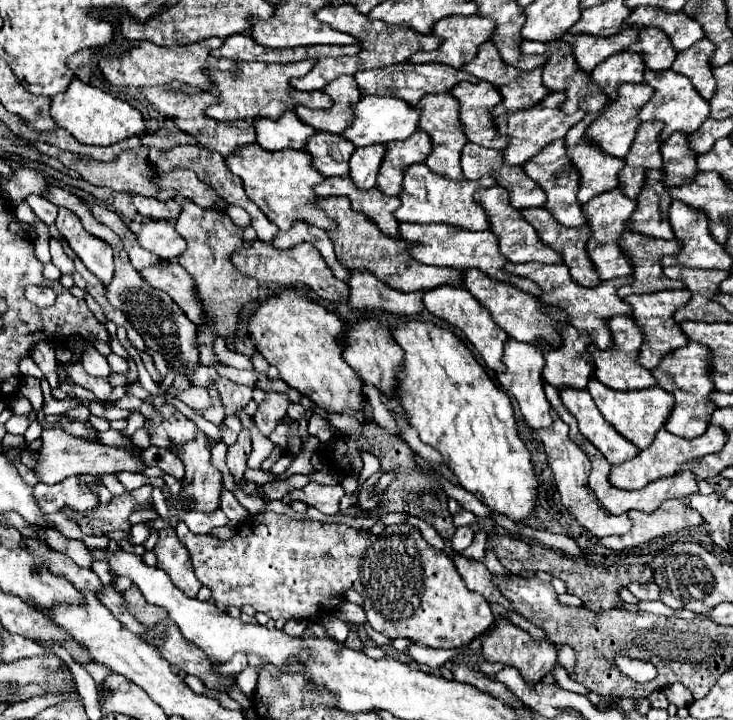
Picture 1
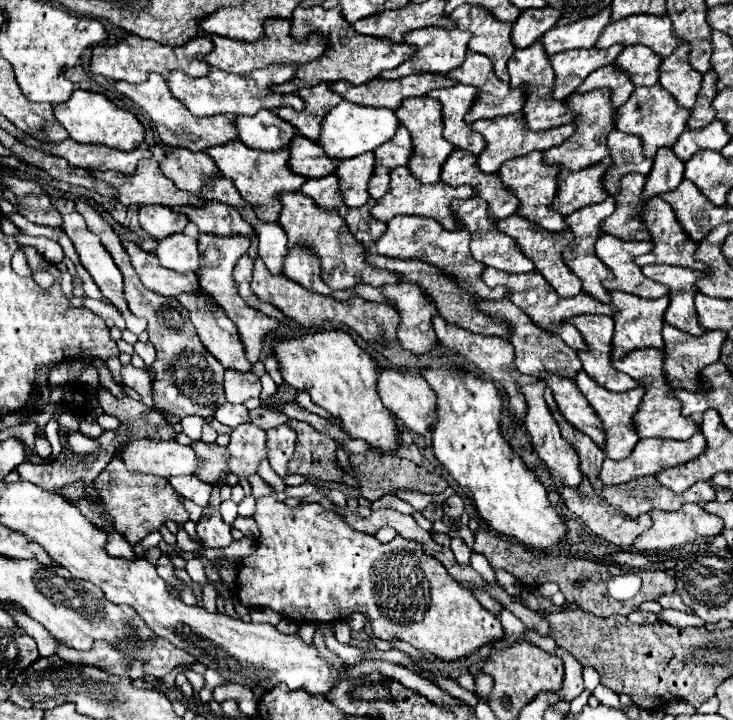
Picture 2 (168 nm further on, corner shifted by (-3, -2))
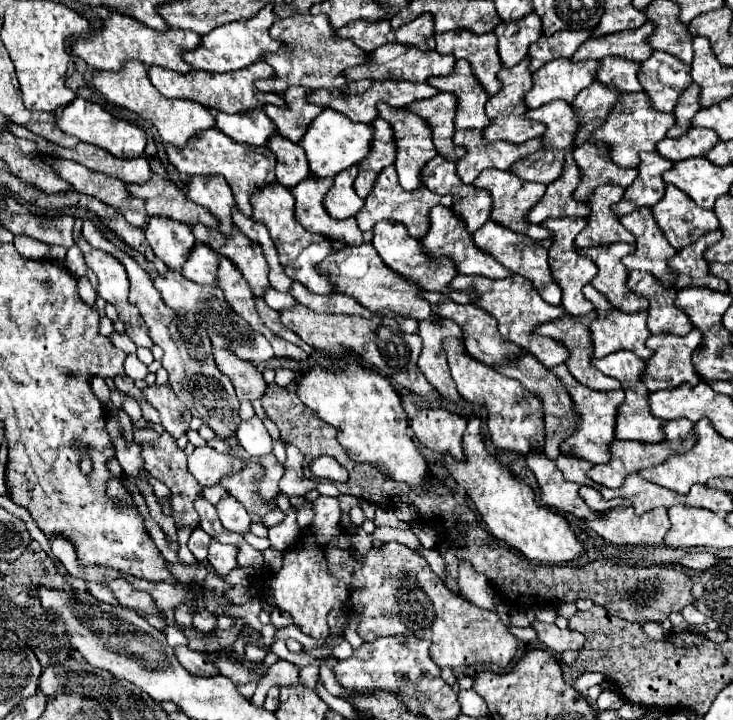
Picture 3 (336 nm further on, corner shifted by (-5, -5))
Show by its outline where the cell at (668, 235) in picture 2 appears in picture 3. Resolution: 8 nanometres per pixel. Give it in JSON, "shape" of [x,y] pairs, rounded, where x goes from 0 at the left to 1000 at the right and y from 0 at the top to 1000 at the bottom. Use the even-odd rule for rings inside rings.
{"shape":[[[870,289],[846,303],[846,311],[865,325],[865,353],[849,358],[849,367],[857,375],[873,375],[889,381],[895,389],[914,400],[920,394],[920,383],[911,378],[909,364],[922,353],[922,347],[909,336],[903,319],[898,317],[887,289]]]}

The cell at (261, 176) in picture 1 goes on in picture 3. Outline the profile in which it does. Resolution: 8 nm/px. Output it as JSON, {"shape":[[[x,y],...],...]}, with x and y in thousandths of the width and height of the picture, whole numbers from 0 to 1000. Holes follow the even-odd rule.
{"shape":[[[297,178],[278,181],[276,186],[270,186],[270,192],[259,192],[259,197],[254,197],[254,203],[248,208],[243,208],[243,203],[226,203],[226,211],[229,211],[232,228],[237,228],[237,233],[246,242],[256,242],[256,244],[300,242],[300,244],[306,244],[306,250],[317,261],[325,292],[336,300],[344,297],[341,269],[363,256],[377,253],[374,250],[377,222],[374,222],[374,214],[363,203],[336,203],[336,200],[317,197]]]}

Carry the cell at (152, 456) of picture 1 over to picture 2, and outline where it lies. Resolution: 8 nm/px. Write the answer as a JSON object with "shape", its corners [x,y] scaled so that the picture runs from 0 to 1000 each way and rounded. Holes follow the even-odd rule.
{"shape":[[[254,660],[254,663],[235,663],[229,665],[235,671],[235,676],[254,693],[270,699],[273,704],[278,704],[286,693],[286,682],[289,676],[284,671],[276,671],[270,663],[265,660]]]}

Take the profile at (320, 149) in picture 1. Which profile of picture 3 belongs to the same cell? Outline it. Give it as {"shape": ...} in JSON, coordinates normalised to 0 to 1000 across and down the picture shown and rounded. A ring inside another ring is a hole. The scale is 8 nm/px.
{"shape":[[[374,186],[374,192],[368,192],[366,206],[379,222],[377,225],[377,253],[379,256],[385,256],[387,261],[401,261],[407,253],[423,244],[417,214],[407,200],[385,192],[382,186]]]}

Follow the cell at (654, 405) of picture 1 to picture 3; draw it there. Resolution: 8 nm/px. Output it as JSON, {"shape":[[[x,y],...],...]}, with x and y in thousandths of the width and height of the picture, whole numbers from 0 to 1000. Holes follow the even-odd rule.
{"shape":[[[761,506],[756,511],[750,511],[750,517],[767,531],[767,536],[772,539],[772,544],[780,553],[783,561],[783,572],[789,578],[789,589],[780,606],[775,606],[767,617],[764,617],[764,631],[769,633],[783,633],[808,644],[821,644],[829,642],[829,619],[838,611],[838,583],[840,583],[840,569],[851,556],[849,542],[832,542],[832,544],[816,544],[816,542],[805,542],[802,536],[794,536],[775,514],[772,506]]]}

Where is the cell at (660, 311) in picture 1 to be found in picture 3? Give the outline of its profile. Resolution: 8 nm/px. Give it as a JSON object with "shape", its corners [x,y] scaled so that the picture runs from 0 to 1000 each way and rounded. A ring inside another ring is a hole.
{"shape":[[[799,394],[794,400],[794,408],[799,411],[799,417],[805,417],[810,422],[810,433],[813,433],[813,442],[805,450],[805,469],[808,469],[808,478],[810,478],[810,494],[813,497],[824,497],[832,489],[843,489],[843,486],[859,486],[876,500],[884,500],[889,494],[887,492],[889,486],[881,483],[881,469],[887,467],[887,461],[881,456],[881,433],[849,436],[840,428],[835,431],[832,419],[816,403],[810,403],[805,394]]]}

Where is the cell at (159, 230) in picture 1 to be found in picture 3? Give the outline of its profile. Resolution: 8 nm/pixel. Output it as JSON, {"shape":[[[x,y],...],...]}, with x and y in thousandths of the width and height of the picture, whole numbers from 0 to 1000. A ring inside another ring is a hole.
{"shape":[[[267,339],[262,356],[254,361],[246,378],[267,394],[289,397],[297,392],[297,364],[300,356],[292,353],[292,347],[281,344],[278,339]]]}

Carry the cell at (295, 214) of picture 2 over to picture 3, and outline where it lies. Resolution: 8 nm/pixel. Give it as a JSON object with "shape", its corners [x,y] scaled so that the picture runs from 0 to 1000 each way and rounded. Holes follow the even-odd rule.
{"shape":[[[371,256],[371,258],[360,258],[357,264],[347,267],[344,269],[344,306],[357,308],[368,319],[368,328],[371,328],[379,356],[382,356],[382,367],[398,389],[415,394],[423,406],[431,406],[431,408],[453,408],[456,406],[456,397],[450,397],[450,392],[445,392],[445,386],[439,386],[431,375],[431,367],[439,364],[447,353],[453,353],[456,344],[447,336],[447,331],[420,322],[404,308],[401,272],[396,269],[393,261],[387,261],[382,256]]]}

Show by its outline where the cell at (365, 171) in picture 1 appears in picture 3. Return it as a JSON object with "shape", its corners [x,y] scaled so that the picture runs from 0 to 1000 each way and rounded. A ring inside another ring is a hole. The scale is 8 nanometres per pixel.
{"shape":[[[480,231],[477,236],[467,236],[467,242],[461,242],[461,247],[456,247],[453,261],[445,267],[442,286],[453,303],[472,306],[472,303],[483,300],[491,292],[491,286],[497,283],[497,278],[480,261],[486,242],[488,242],[488,231]]]}

